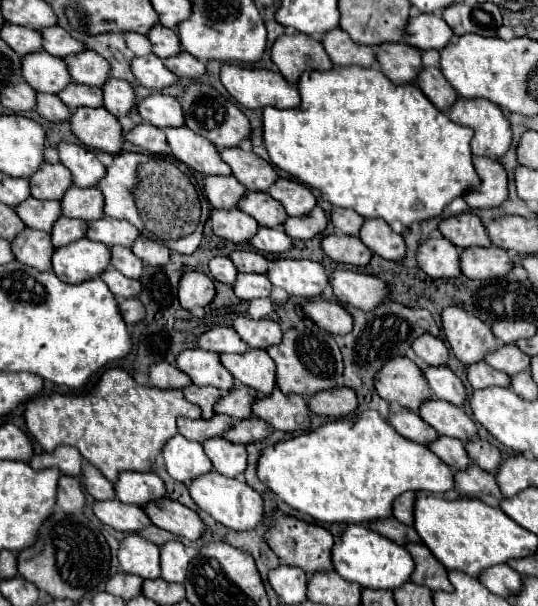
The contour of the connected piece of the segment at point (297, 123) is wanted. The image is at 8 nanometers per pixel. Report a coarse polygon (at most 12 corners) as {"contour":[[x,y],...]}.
{"contour":[[380,69],[304,73],[272,163],[366,219],[480,185],[468,127]]}

